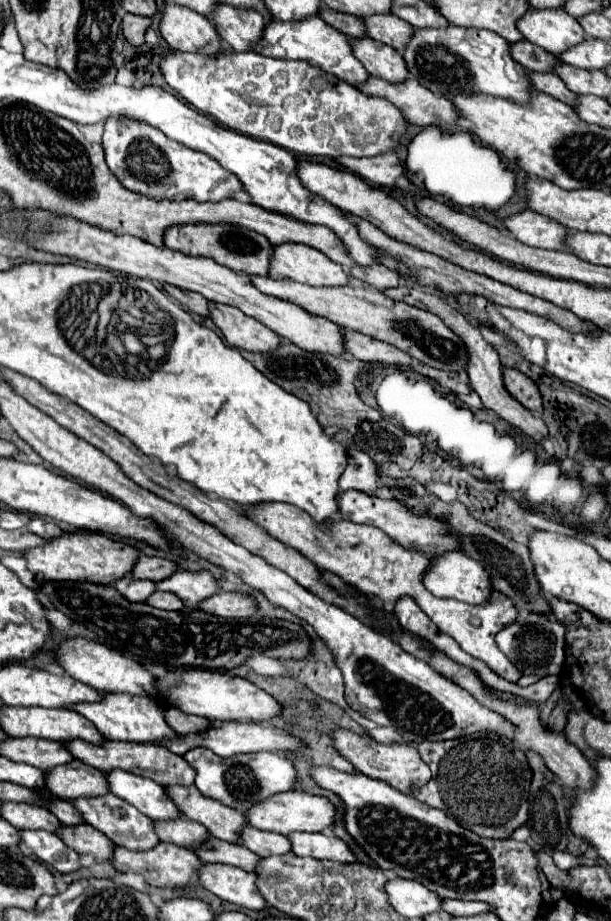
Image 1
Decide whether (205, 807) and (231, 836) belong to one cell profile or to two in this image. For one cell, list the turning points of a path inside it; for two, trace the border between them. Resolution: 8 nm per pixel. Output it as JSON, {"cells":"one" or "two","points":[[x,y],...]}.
{"cells":"one","points":[[226,831]]}

